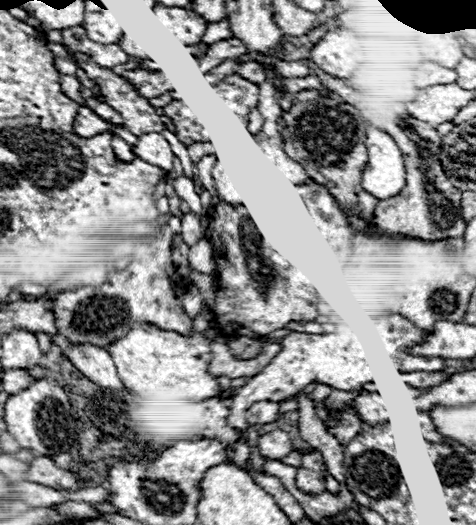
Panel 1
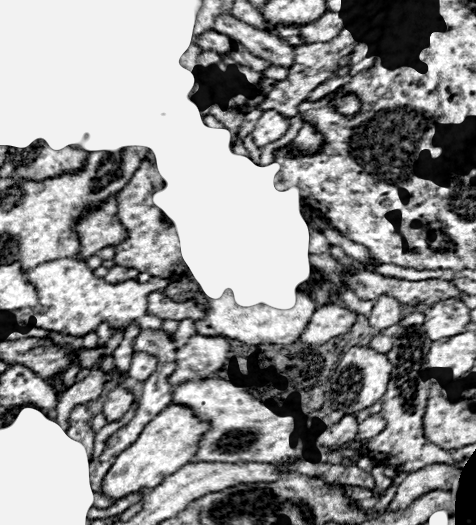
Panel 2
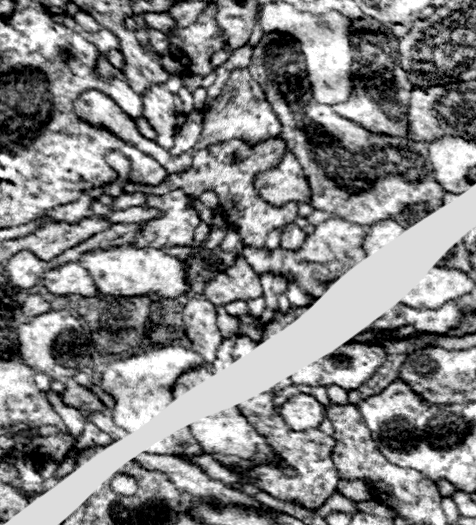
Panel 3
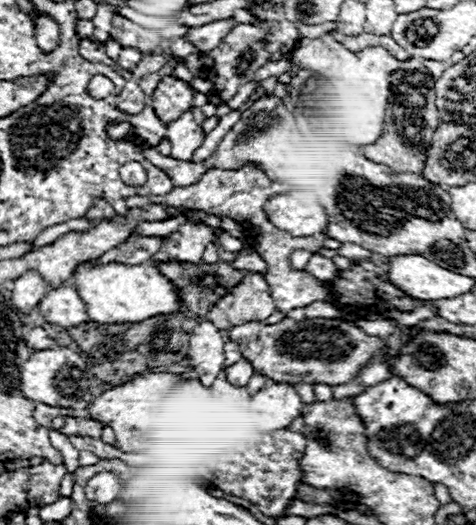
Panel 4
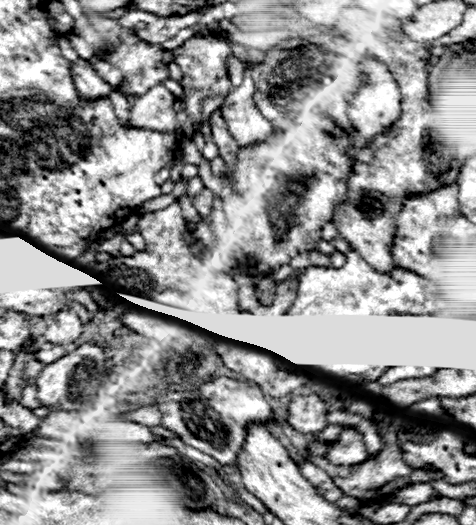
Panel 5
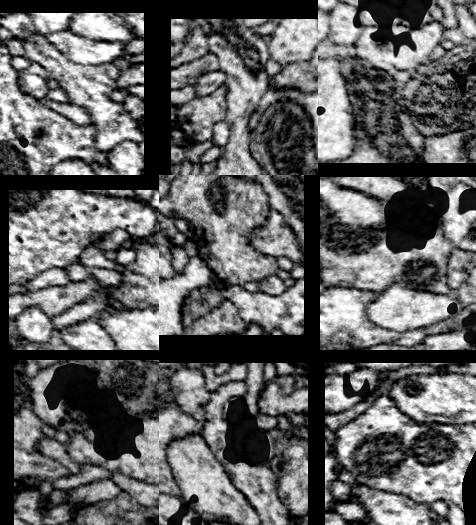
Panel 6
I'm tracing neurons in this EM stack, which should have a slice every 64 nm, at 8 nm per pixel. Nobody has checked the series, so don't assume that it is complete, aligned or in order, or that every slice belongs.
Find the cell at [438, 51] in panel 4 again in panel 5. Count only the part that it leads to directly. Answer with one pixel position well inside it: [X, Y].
[434, 20]

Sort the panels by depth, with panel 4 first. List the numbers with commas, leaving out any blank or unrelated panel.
4, 3, 6, 2, 1, 5

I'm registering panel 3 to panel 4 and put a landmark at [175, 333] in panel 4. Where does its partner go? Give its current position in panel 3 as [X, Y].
[168, 305]

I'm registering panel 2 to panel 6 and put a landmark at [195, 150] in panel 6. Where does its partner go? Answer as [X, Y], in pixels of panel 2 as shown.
[229, 117]

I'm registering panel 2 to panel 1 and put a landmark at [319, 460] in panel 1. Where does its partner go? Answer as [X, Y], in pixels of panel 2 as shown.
[77, 421]

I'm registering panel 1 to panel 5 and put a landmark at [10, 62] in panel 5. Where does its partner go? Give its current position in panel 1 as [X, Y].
[13, 95]

